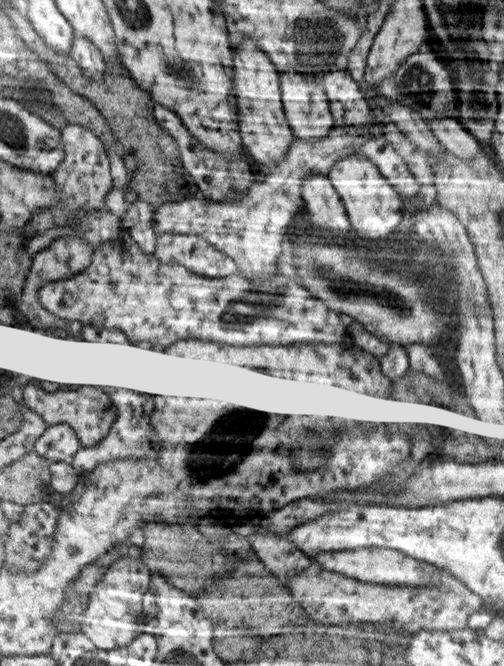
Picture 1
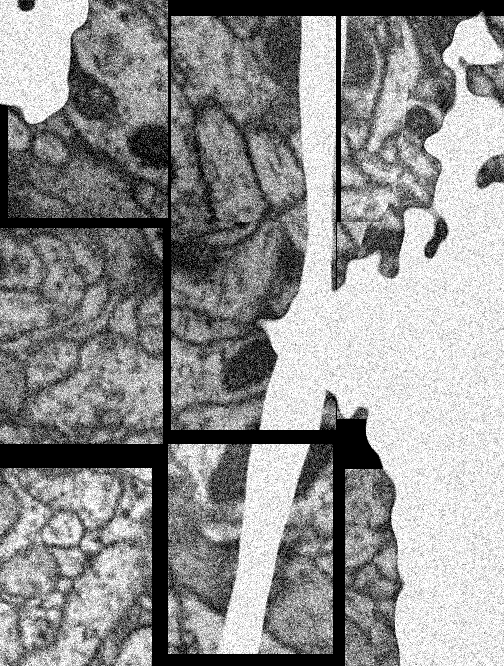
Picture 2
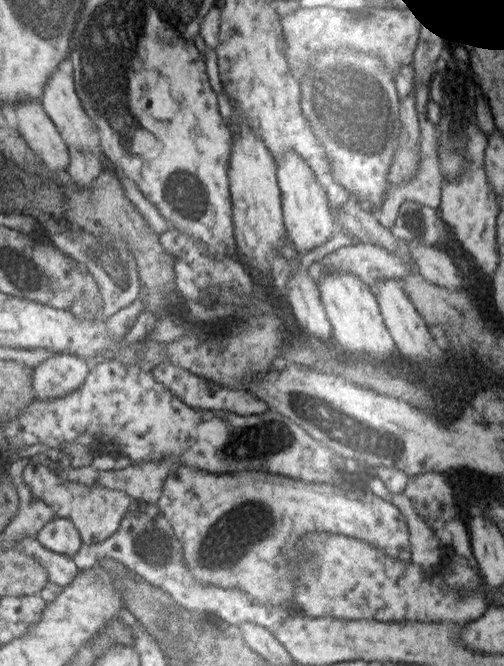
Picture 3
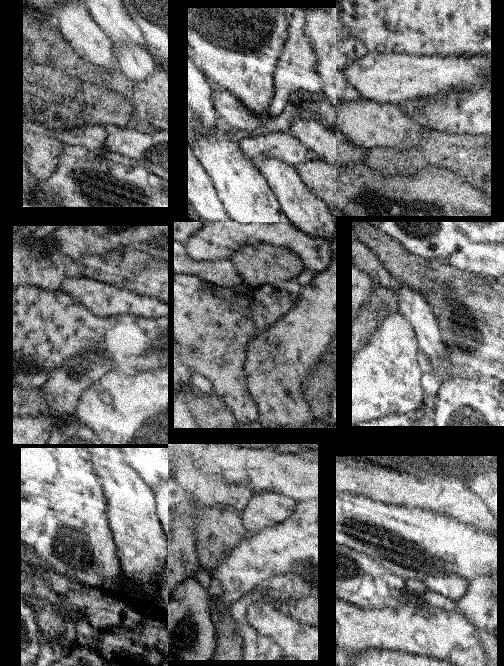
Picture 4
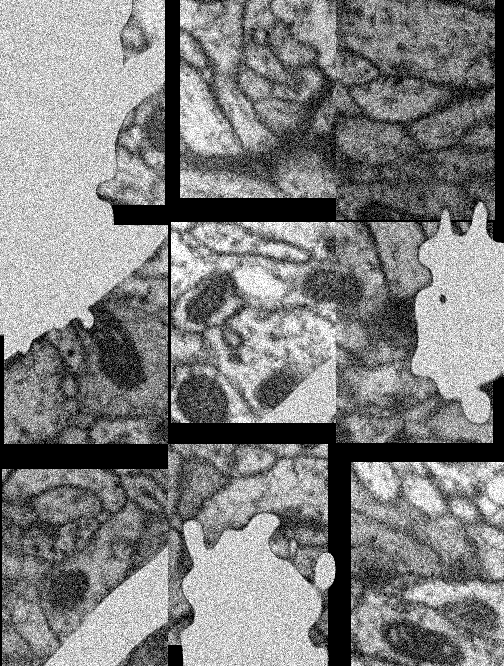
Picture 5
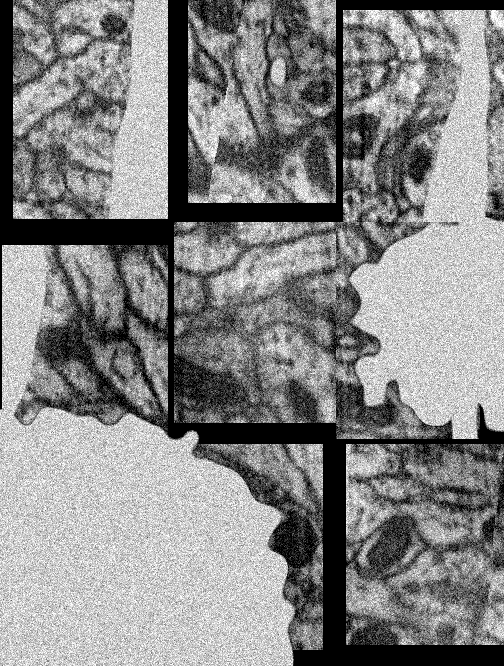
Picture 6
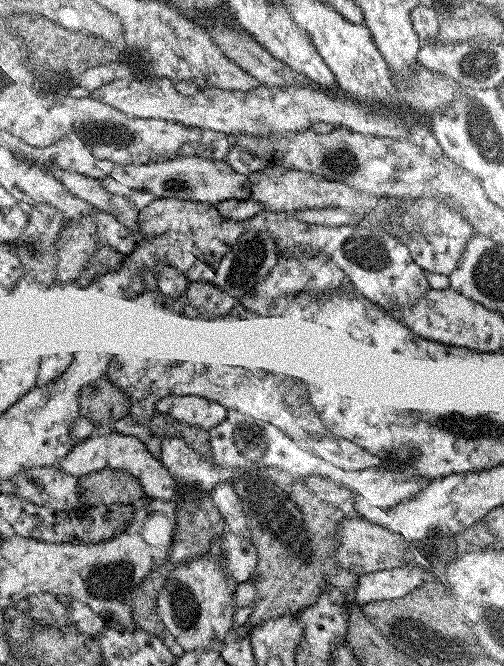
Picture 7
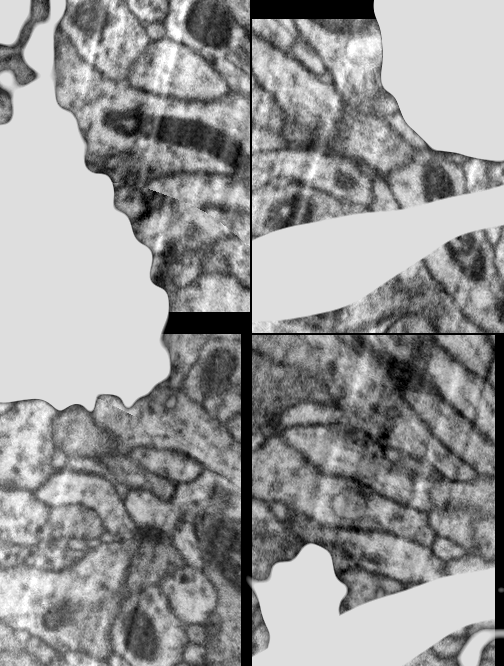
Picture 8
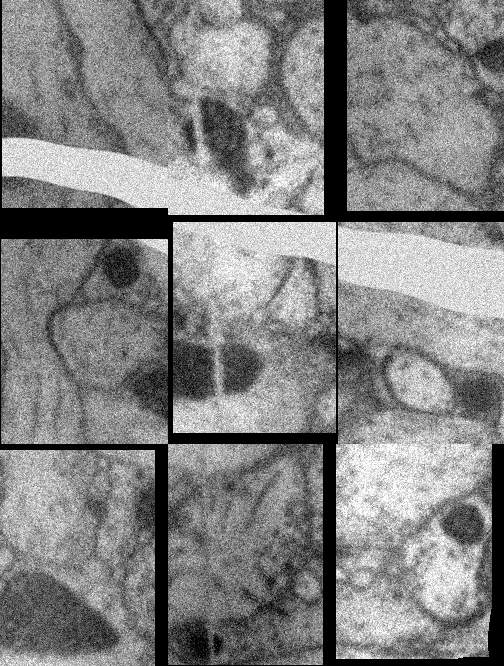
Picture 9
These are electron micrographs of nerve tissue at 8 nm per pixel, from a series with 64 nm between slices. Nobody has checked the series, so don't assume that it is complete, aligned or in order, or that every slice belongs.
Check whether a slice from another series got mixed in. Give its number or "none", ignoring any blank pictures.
9

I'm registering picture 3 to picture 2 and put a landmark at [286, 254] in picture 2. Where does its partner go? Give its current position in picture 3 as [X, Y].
[292, 338]

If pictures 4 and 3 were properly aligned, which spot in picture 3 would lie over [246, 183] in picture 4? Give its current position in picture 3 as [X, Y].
[352, 289]

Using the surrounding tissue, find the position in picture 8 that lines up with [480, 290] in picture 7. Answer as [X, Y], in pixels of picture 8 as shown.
[189, 36]

